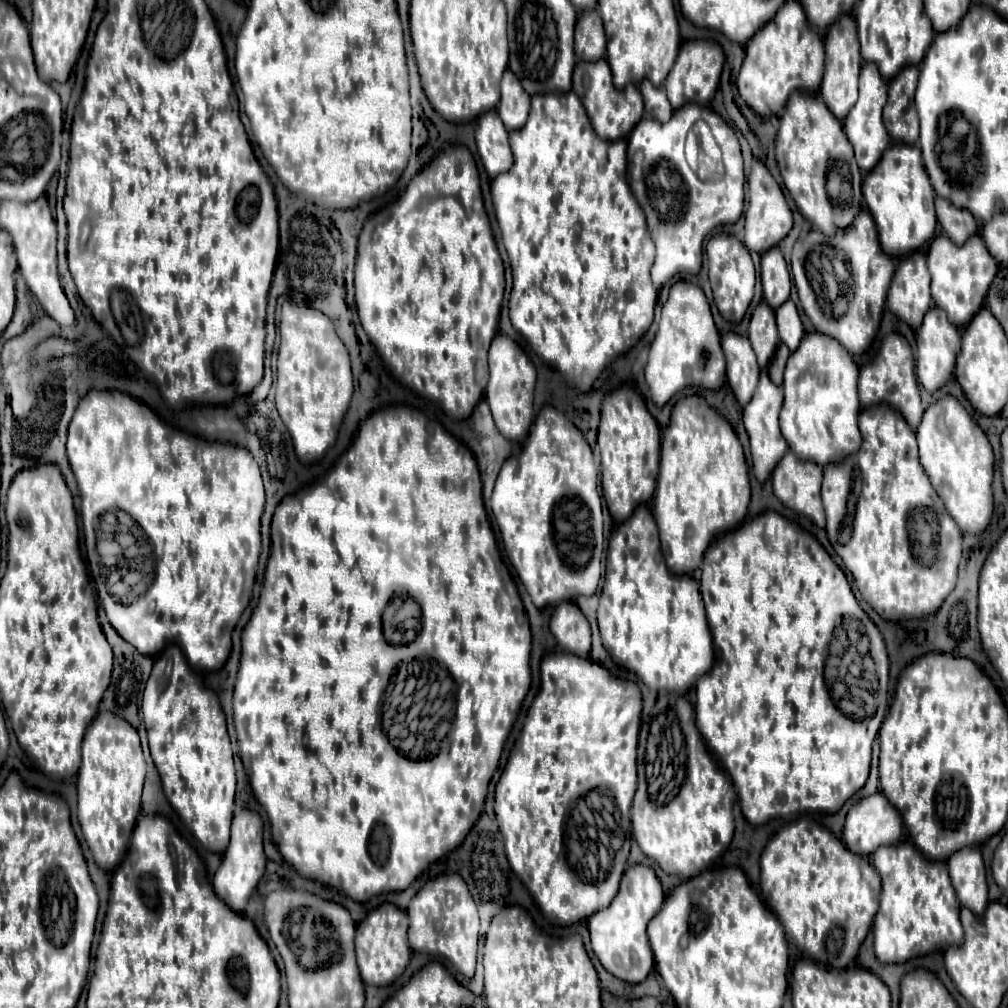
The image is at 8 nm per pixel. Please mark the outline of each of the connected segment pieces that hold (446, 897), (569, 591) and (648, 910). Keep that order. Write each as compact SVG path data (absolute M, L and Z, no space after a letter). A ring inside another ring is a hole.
M442 874L426 882L424 888L410 900L406 914L410 920L408 942L414 952L440 954L450 960L460 974L464 974L466 978L474 978L480 922L468 886L458 874Z
M552 406L538 414L520 454L504 462L490 506L508 558L536 608L596 592L604 550L598 462L582 432Z
M636 864L628 868L628 872L622 876L620 890L616 898L610 902L610 906L594 914L594 918L588 918L592 950L598 956L600 964L612 976L628 984L638 984L646 980L646 976L654 970L654 954L646 936L646 926L660 912L662 902L664 902L664 890L656 874L650 868Z

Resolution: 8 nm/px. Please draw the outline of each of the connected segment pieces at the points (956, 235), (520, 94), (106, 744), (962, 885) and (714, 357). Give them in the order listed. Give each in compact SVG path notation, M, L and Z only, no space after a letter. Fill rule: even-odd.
M936 198L936 214L940 228L956 246L962 246L970 236L978 234L978 224L974 216L968 210L956 208L952 202L946 202L944 198Z
M506 70L504 74L500 90L502 98L496 112L502 118L506 130L520 130L528 118L530 96L522 90L522 84L518 82L518 78L514 78L514 74L510 74L510 70Z
M100 712L88 726L82 742L82 766L78 772L78 822L96 864L108 874L114 872L126 854L140 814L144 776L146 762L138 732L116 714Z
M966 848L948 858L948 872L960 906L982 916L988 906L986 870L978 848Z
M680 280L670 288L670 298L662 306L658 334L650 346L644 376L650 398L658 408L668 404L674 394L688 386L702 386L706 390L720 390L724 386L726 364L720 334L714 326L708 300L698 286Z

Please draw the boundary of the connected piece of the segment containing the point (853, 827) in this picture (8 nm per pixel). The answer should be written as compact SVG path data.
M880 792L856 802L850 808L850 812L846 816L842 840L852 854L868 856L868 854L876 852L880 846L896 846L900 842L900 838L902 838L902 818L900 818L898 810L894 810L894 806L890 806L890 802L886 802L886 798L882 798Z

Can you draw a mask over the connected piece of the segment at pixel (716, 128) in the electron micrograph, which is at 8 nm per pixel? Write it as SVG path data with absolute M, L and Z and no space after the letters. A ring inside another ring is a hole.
M686 106L686 110L676 110L670 122L660 124L654 118L642 118L638 128L632 130L628 138L628 186L646 214L648 232L656 244L656 262L652 266L652 284L662 288L672 276L680 272L698 274L702 268L702 244L704 238L722 224L734 224L744 210L744 166L742 152L734 130L710 108ZM696 120L704 120L720 150L726 174L718 182L702 182L696 172L688 166L684 156L686 134ZM678 200L678 210L682 210L682 220L662 222L660 210L672 210L672 202Z

